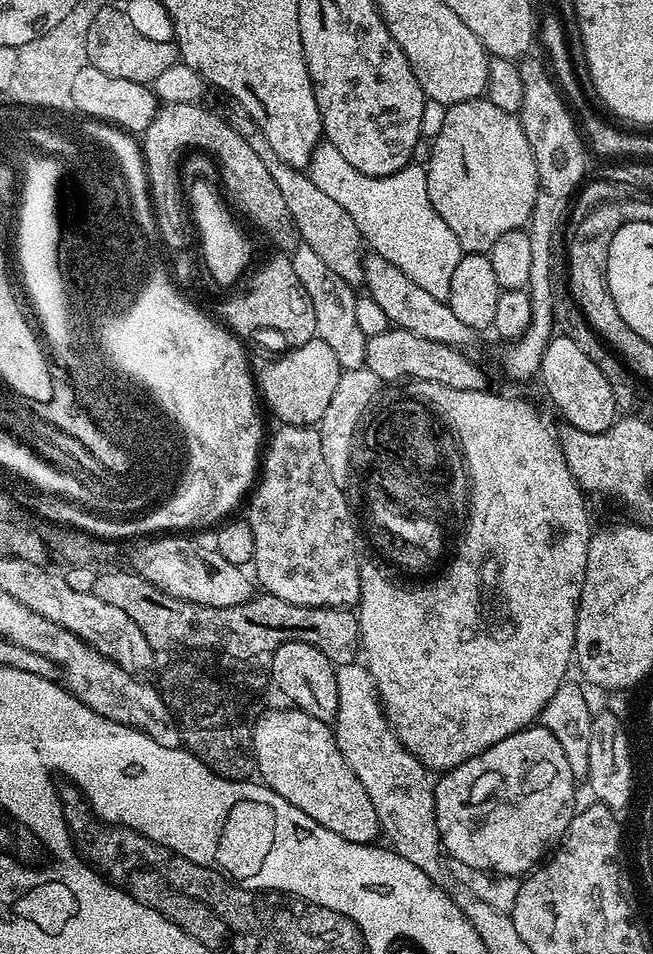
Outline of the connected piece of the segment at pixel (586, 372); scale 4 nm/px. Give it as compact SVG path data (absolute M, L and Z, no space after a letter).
M553 335L542 354L538 380L544 383L553 406L564 415L563 419L578 430L604 432L616 423L618 409L610 382L606 382L602 370L598 370L598 366L594 366L594 362L590 362L590 358L582 354L582 349L570 342L570 338Z

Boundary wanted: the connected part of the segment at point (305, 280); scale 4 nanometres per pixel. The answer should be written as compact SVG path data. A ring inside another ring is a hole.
M301 243L291 249L292 265L294 274L298 274L298 282L306 286L306 294L310 294L310 303L314 306L314 322L316 323L316 336L334 350L334 358L338 358L340 367L343 370L354 370L364 367L366 356L366 342L368 337L362 334L354 315L357 293L353 285L342 282L334 270L328 269L322 258L310 250L310 246Z

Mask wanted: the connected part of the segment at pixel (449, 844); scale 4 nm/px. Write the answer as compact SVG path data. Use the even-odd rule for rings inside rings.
M529 726L522 729L521 732L510 734L510 738L502 738L502 742L490 746L482 754L478 754L474 758L462 762L458 767L443 773L435 781L436 825L440 831L440 843L443 851L449 857L452 855L456 859L455 863L457 865L474 866L478 870L491 872L498 876L523 877L533 871L549 855L550 849L559 845L560 841L563 840L564 832L570 826L573 815L578 808L578 803L576 804L576 787L578 787L578 781L570 770L570 762L566 762L566 753L563 752L562 746L558 746L558 738L554 738L554 734L550 734L550 730L546 730L542 726Z

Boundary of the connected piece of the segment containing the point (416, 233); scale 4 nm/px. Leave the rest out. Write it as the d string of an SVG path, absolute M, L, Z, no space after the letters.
M327 142L317 145L306 169L314 186L329 195L358 226L361 237L375 255L386 258L434 298L447 301L450 278L458 267L462 249L458 238L438 218L429 198L428 173L423 166L409 164L394 174L372 176L350 166L346 158Z

